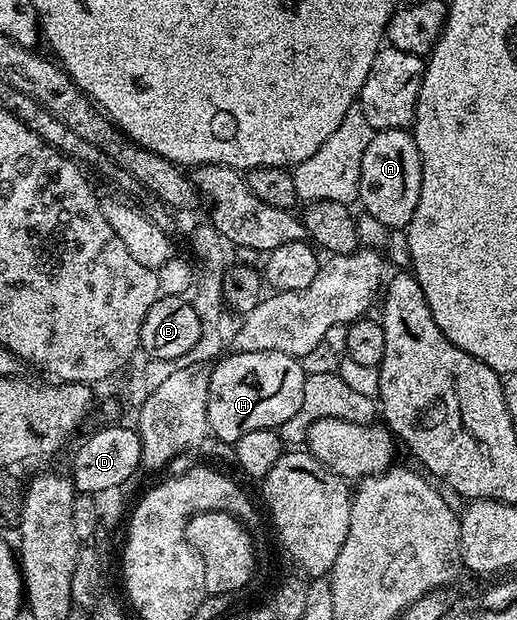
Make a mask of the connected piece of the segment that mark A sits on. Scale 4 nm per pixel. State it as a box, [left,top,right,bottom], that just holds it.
[359,128,422,229]

